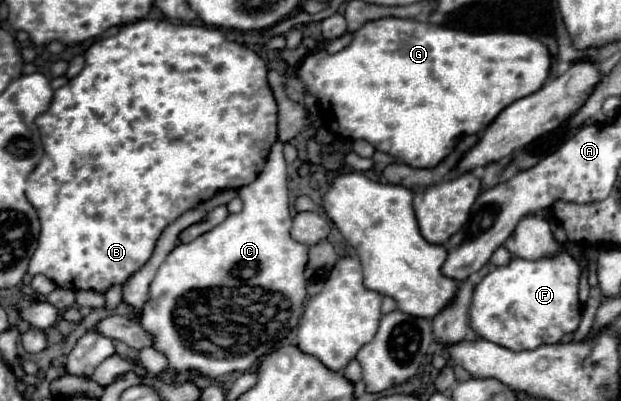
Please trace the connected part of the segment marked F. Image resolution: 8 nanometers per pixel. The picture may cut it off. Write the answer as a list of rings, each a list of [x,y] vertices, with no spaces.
[[[570,254],[534,262],[512,258],[508,266],[494,268],[474,288],[470,326],[480,338],[508,350],[536,350],[538,346],[558,344],[566,334],[576,332],[582,318],[578,280],[580,266]]]

